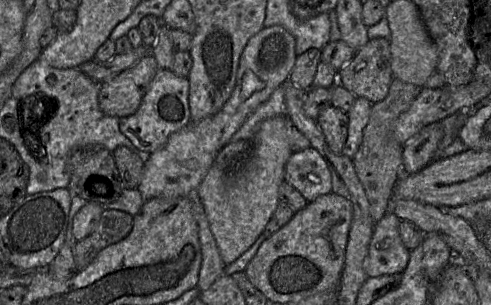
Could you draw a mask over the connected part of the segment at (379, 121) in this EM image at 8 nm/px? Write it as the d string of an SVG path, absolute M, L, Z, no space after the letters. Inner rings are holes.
M435 71L422 86L413 85L393 78L385 99L372 105L367 126L363 131L362 143L352 158L352 162L367 195L370 213L374 222L378 222L389 211L393 187L402 172L403 145L393 135L396 119L409 109L422 89L434 89L446 86L444 76Z

